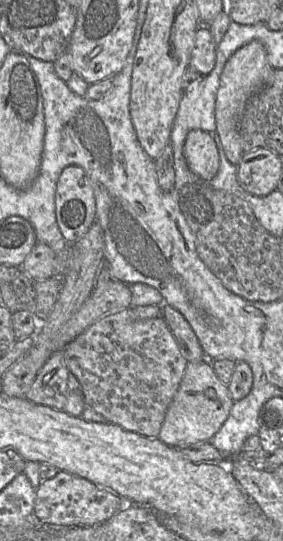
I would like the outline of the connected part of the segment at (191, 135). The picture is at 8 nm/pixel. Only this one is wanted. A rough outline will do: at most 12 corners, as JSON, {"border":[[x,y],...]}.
{"border":[[191,130],[183,153],[189,169],[209,181],[219,153],[211,133]]}

